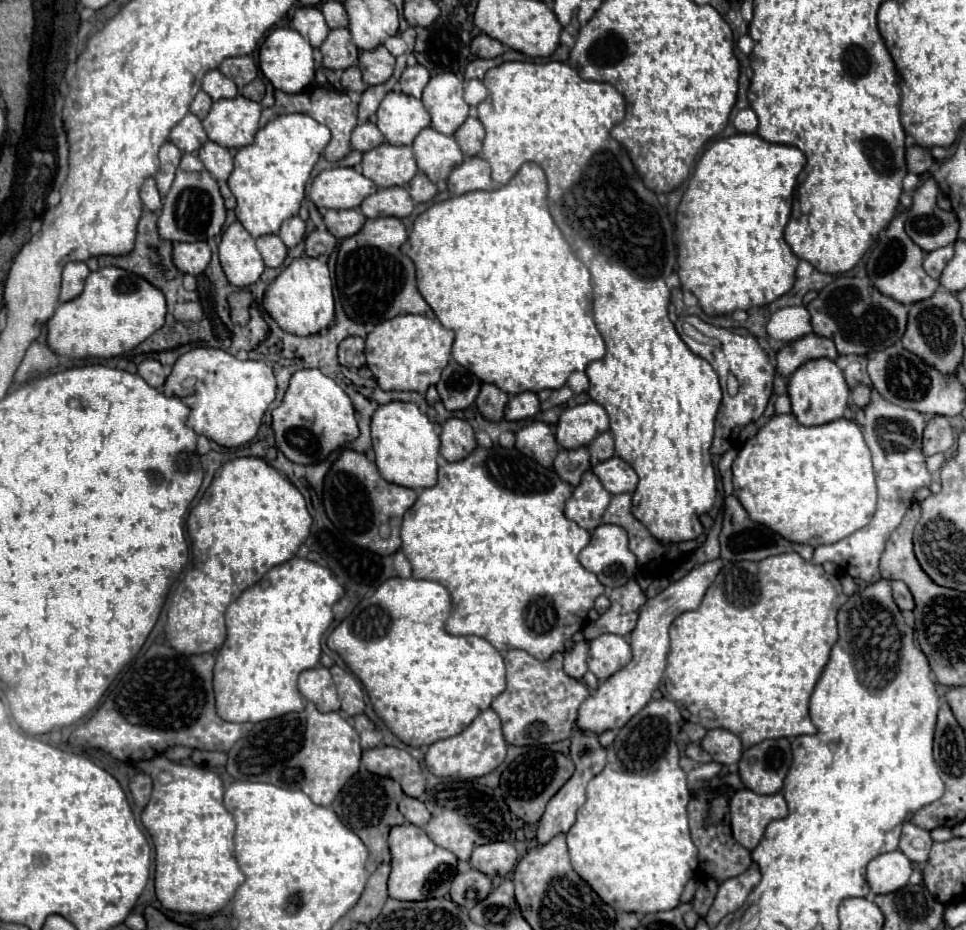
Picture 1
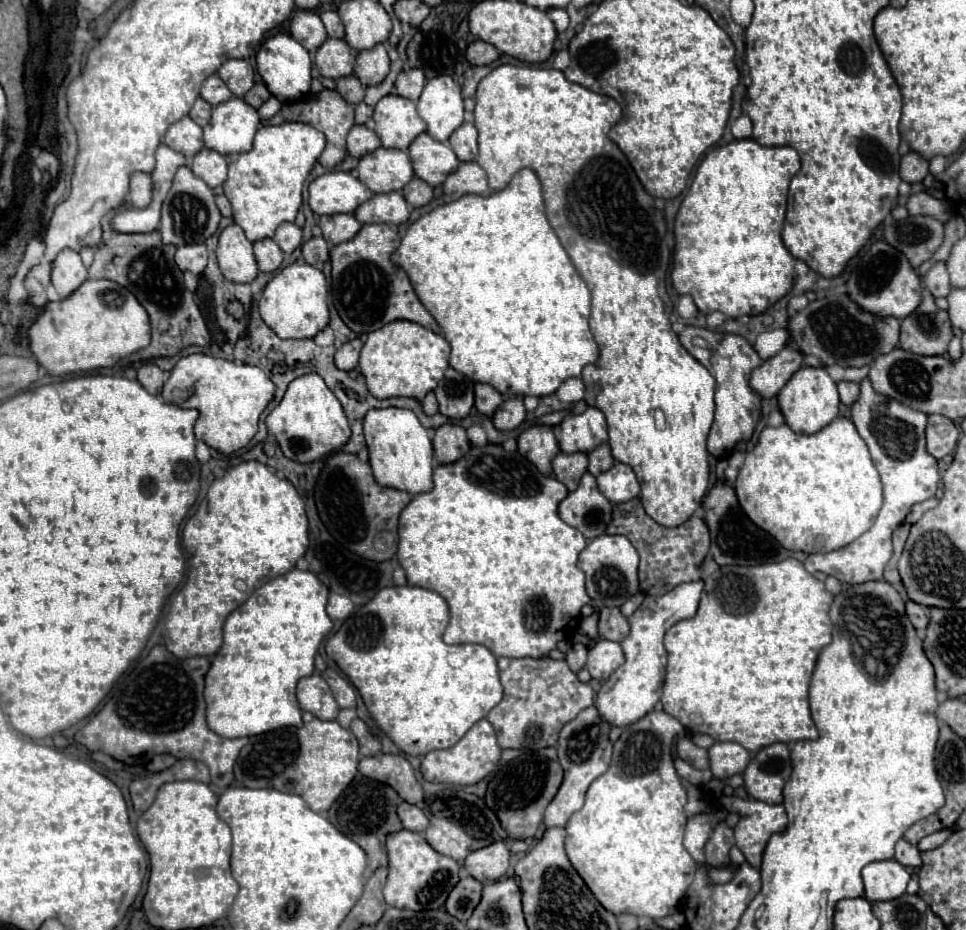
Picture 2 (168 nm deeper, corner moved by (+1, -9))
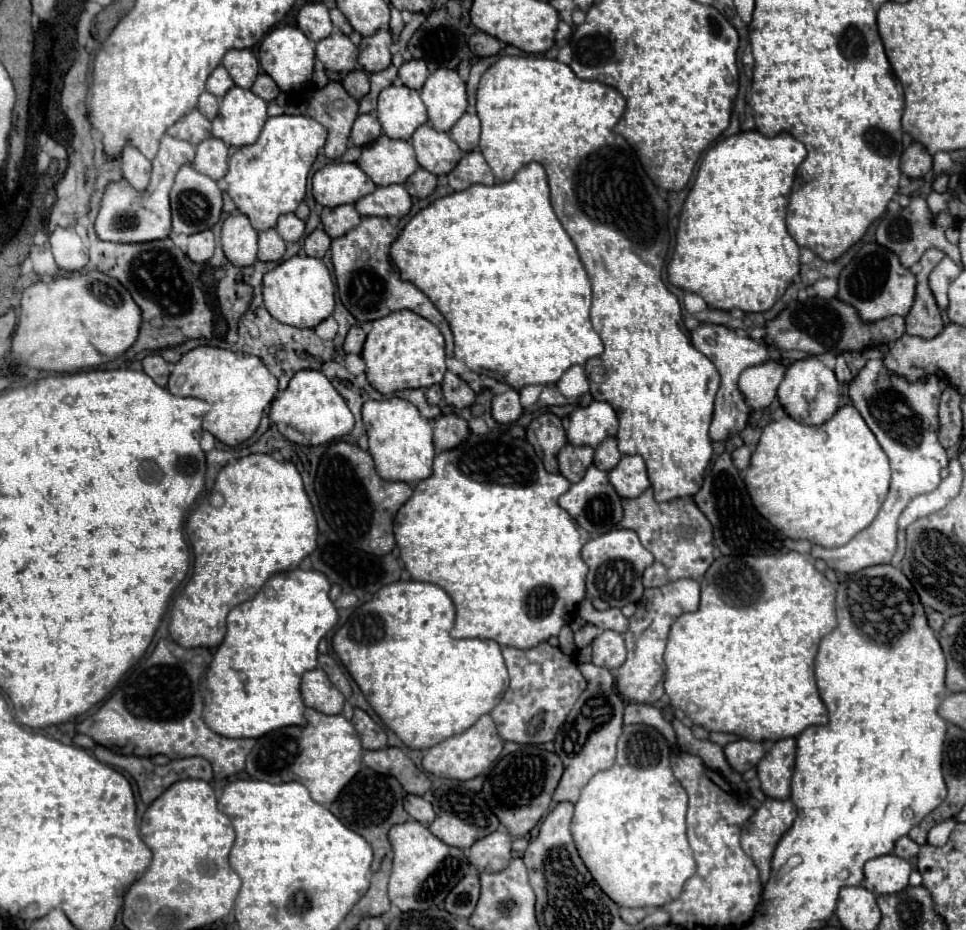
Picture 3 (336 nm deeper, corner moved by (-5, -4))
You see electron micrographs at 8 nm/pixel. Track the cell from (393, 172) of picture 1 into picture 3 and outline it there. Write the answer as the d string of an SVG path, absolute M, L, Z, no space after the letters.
M381 135L371 145L363 147L357 165L371 181L375 181L375 185L393 185L407 181L407 177L417 169L417 159L409 141Z

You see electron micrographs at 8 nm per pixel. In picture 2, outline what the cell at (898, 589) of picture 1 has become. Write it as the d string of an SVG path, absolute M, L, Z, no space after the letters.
M907 600L905 604L905 612L907 612L907 618L913 622L917 634L923 638L925 636L925 628L927 628L927 622L929 622L929 616L927 616L927 608L913 602L913 600Z

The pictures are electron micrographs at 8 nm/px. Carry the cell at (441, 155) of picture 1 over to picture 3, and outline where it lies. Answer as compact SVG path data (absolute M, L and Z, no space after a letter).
M429 125L415 129L411 135L411 145L415 147L419 165L435 175L447 175L463 155L447 133L435 131Z

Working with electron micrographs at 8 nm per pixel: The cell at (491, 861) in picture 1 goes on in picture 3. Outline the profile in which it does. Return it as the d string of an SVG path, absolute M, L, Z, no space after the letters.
M495 831L471 845L469 861L479 871L495 873L503 871L511 863L511 835L505 831Z

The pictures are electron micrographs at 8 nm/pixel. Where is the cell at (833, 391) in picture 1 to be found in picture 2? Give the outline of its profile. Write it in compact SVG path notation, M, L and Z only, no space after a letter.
M799 368L777 394L787 426L797 434L815 434L839 416L839 392L825 368Z

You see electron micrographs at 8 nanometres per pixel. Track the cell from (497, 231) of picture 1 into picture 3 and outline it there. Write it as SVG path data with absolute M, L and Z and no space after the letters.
M529 163L523 169L517 171L515 179L507 183L495 183L491 187L487 185L471 185L465 191L451 193L447 197L441 197L421 209L417 215L411 217L411 221L405 225L401 235L393 241L391 245L391 261L397 265L399 275L403 281L411 281L417 289L421 289L431 303L443 313L447 319L453 337L455 337L455 359L463 361L471 371L485 371L487 375L495 379L503 379L505 383L511 385L513 389L521 389L525 385L549 385L557 383L559 377L571 367L571 365L585 365L587 359L597 357L603 353L603 341L599 335L593 331L591 323L591 307L593 307L593 287L591 281L585 273L585 267L577 255L575 243L559 223L557 215L553 213L551 201L549 201L549 185L547 185L547 175L545 169L539 163Z

